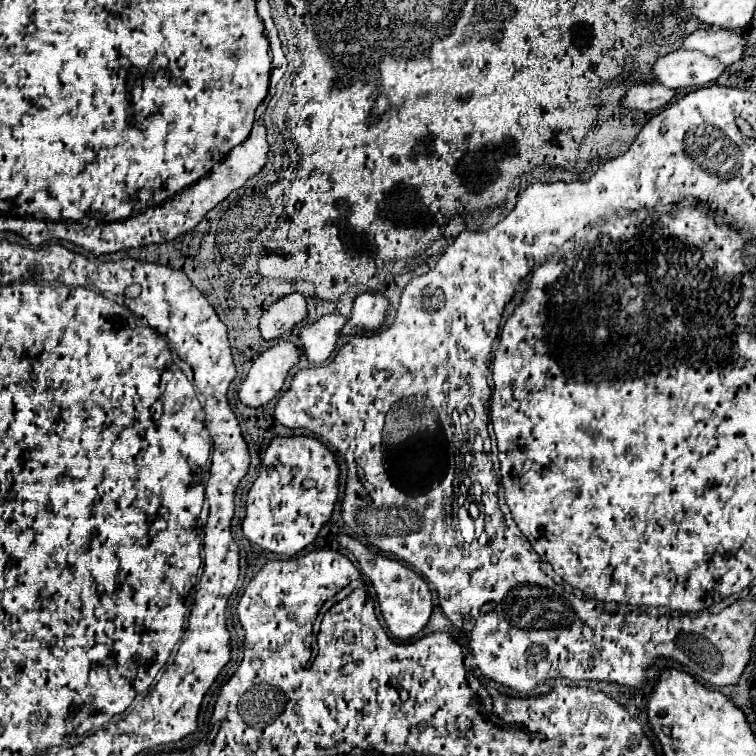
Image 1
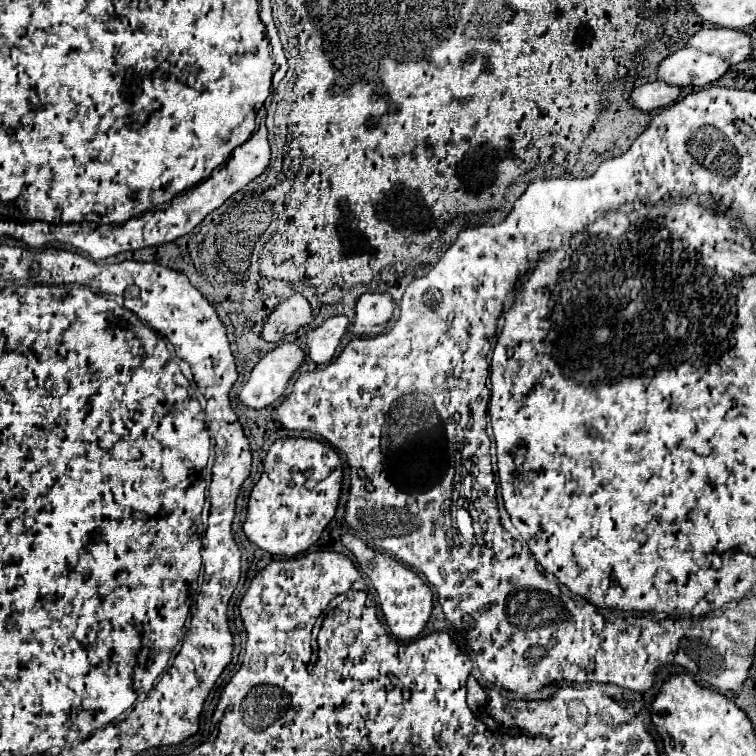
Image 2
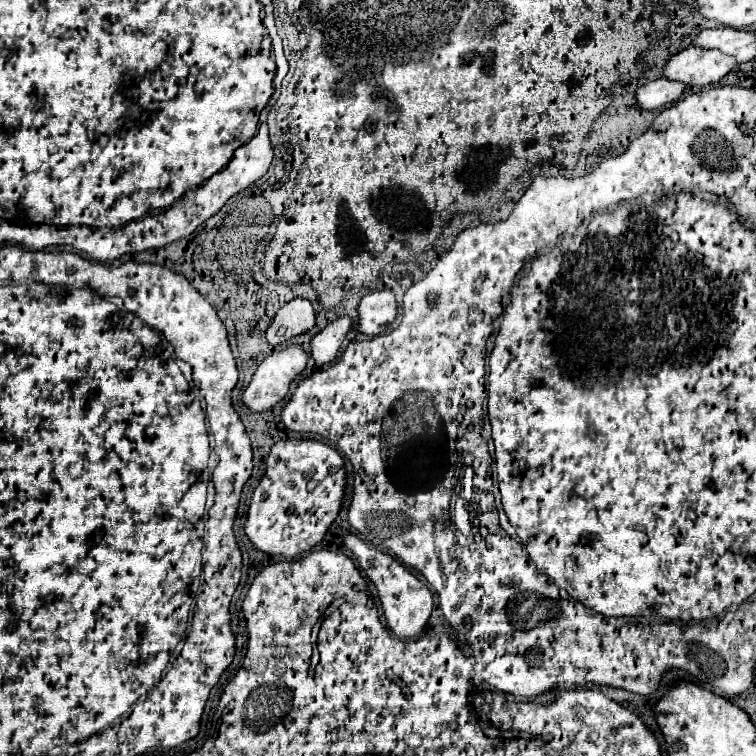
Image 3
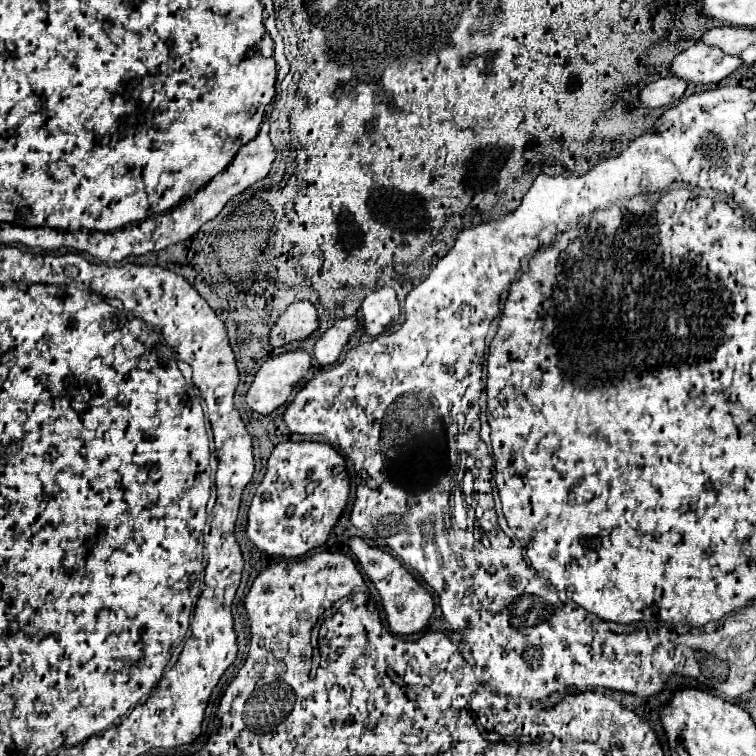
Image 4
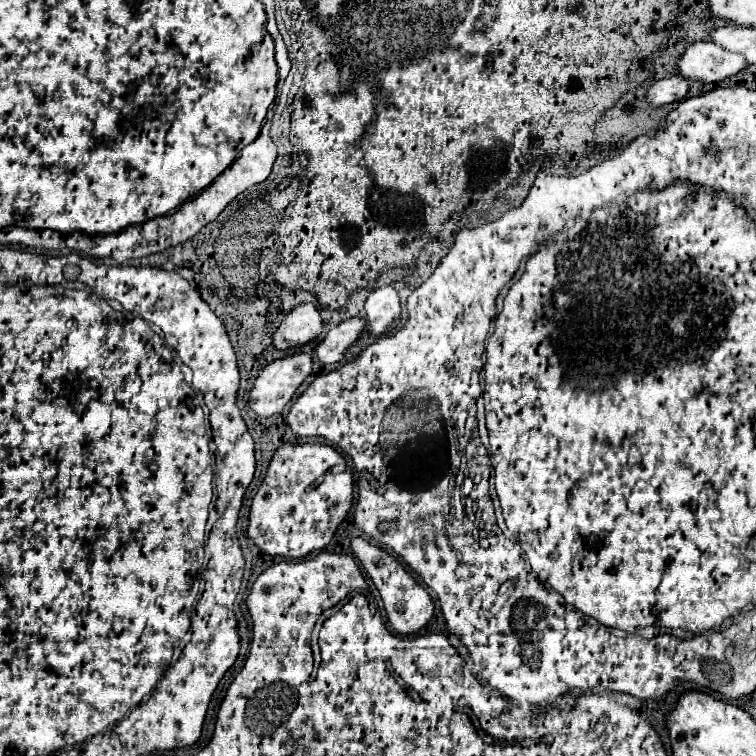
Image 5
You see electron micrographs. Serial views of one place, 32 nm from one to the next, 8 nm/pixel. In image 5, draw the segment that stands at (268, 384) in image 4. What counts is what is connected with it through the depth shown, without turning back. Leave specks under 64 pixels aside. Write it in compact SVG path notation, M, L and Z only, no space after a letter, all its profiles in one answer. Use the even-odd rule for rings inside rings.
M294 352L268 362L248 394L250 408L260 416L280 414L296 388L312 372L312 358L304 352Z

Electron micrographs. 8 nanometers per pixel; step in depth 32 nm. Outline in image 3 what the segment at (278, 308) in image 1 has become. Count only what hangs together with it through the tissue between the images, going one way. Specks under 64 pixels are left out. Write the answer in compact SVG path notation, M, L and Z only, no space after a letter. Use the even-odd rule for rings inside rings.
M292 298L272 318L270 326L266 328L266 340L268 344L278 346L292 336L308 332L312 326L314 326L312 304L306 298Z

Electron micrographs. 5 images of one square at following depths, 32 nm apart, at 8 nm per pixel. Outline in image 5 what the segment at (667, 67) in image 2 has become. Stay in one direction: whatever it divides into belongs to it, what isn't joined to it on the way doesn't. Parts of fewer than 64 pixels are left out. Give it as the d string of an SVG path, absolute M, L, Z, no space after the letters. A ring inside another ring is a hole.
M696 42L678 58L676 70L682 78L690 82L718 84L720 80L734 76L746 66L748 64L744 56L740 54L726 52L712 42Z

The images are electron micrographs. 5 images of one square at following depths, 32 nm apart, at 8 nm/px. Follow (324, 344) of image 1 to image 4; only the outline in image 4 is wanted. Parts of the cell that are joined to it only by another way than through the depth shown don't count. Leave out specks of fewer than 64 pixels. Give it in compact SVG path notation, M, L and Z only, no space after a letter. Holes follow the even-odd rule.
M340 318L336 320L316 342L314 342L314 360L320 366L330 366L338 360L342 348L350 340L350 336L358 328L356 318Z

